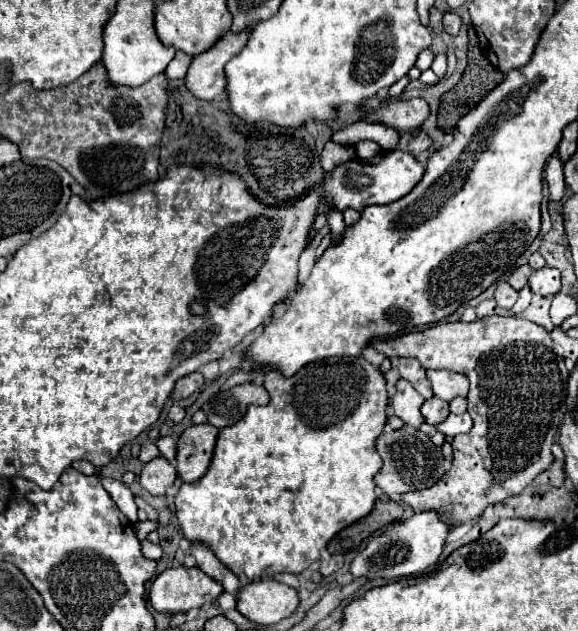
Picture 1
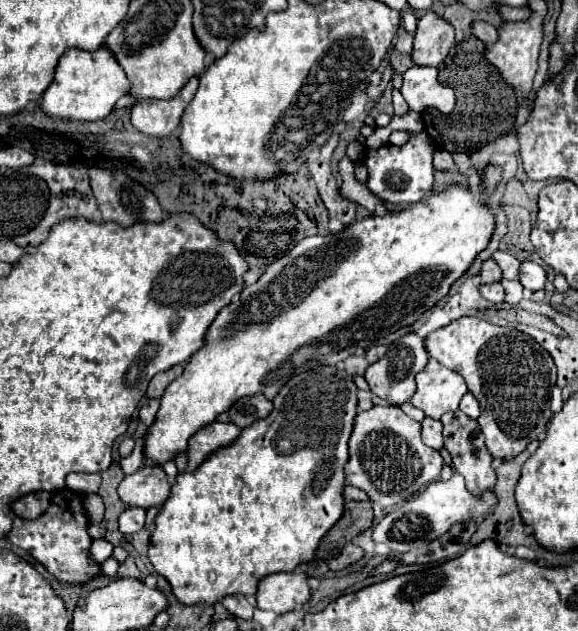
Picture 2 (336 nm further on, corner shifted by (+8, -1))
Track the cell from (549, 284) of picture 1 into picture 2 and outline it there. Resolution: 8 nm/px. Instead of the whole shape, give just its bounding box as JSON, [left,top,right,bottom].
[520,261,546,291]

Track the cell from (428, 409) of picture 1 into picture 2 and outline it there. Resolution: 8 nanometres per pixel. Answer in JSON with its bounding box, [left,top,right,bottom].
[422,419,444,451]

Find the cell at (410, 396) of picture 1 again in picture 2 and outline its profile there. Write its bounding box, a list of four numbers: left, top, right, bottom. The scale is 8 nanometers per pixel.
[364,333,428,405]

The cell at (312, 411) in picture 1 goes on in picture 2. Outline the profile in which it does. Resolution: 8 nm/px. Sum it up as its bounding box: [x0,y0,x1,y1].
[148,367,358,605]

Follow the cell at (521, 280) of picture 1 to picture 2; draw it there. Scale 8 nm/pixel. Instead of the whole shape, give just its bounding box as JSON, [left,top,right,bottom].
[478,259,502,283]

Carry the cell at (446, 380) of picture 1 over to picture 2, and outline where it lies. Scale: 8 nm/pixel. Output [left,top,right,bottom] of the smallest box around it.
[410,359,466,419]

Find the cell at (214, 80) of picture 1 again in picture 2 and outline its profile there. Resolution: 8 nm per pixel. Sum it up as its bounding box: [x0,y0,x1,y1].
[132,77,198,137]

